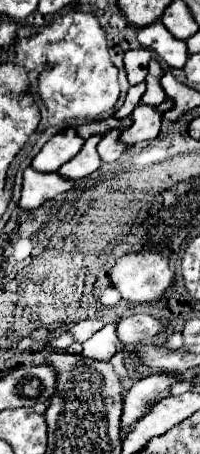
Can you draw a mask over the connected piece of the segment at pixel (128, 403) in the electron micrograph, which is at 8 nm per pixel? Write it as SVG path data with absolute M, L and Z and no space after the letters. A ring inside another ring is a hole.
M159 371L133 383L133 387L125 393L123 401L123 419L121 419L123 435L131 431L131 427L153 407L155 399L167 395L167 389L177 381L177 377L179 377L177 373Z

